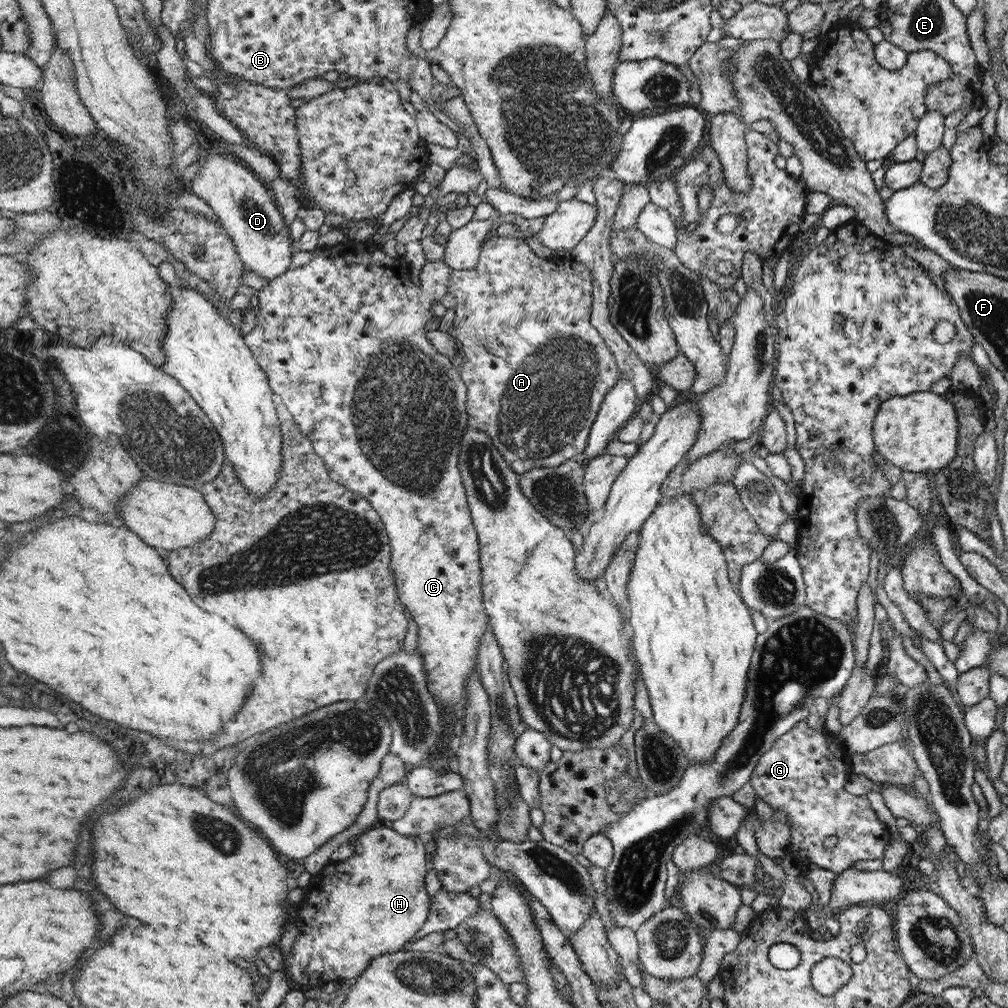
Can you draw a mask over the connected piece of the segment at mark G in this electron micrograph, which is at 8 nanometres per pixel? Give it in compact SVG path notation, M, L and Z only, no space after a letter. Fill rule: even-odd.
M802 720L777 738L772 748L760 758L749 780L756 798L768 803L772 809L786 813L791 833L788 852L804 872L810 863L814 863L840 875L858 861L882 859L891 838L891 834L884 834L882 822L876 818L868 798L846 792L846 780L852 766L851 760L846 758L846 750L838 750L838 741L836 736L830 738ZM829 836L838 838L838 844L831 851L822 845Z

